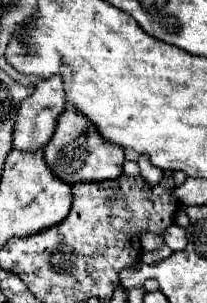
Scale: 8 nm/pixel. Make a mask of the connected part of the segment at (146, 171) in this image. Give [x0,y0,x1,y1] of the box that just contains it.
[139,154,165,184]

